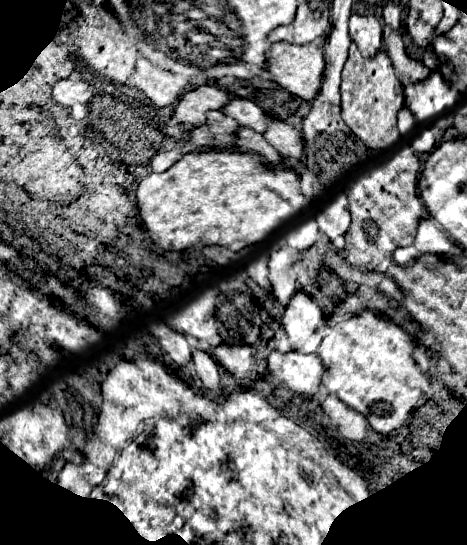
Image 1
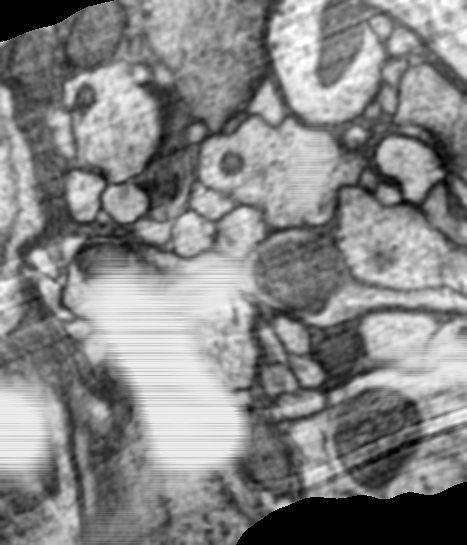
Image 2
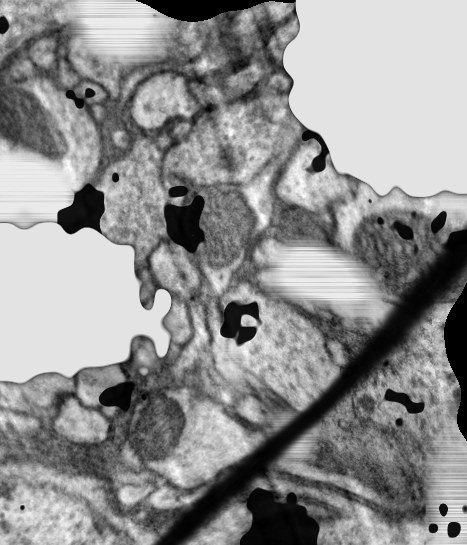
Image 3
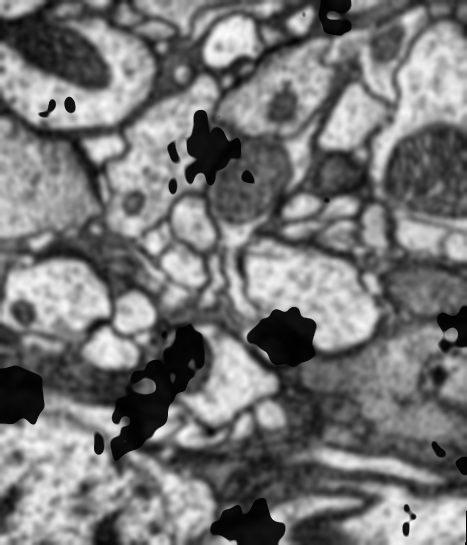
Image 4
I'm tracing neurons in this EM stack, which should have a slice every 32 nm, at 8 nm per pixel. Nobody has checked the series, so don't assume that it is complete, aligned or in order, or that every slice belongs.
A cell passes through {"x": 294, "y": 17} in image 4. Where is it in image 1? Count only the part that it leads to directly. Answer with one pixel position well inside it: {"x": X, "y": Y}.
{"x": 391, "y": 15}

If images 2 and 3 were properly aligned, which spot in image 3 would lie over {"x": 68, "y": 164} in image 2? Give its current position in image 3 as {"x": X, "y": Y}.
{"x": 46, "y": 427}

